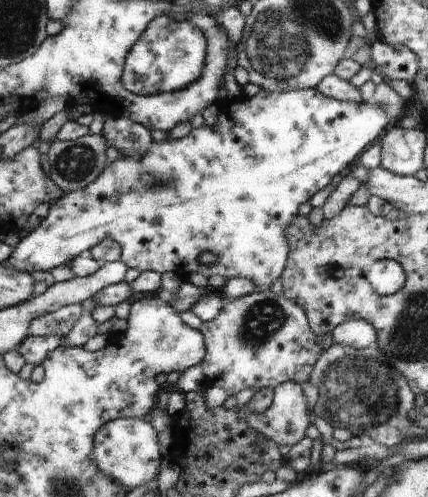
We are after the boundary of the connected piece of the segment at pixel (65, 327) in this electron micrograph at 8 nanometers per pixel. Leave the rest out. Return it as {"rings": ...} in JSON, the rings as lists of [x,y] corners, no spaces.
{"rings":[[[70,305],[55,313],[35,318],[29,327],[30,336],[58,335],[62,340],[68,336],[81,315],[81,305]]]}

